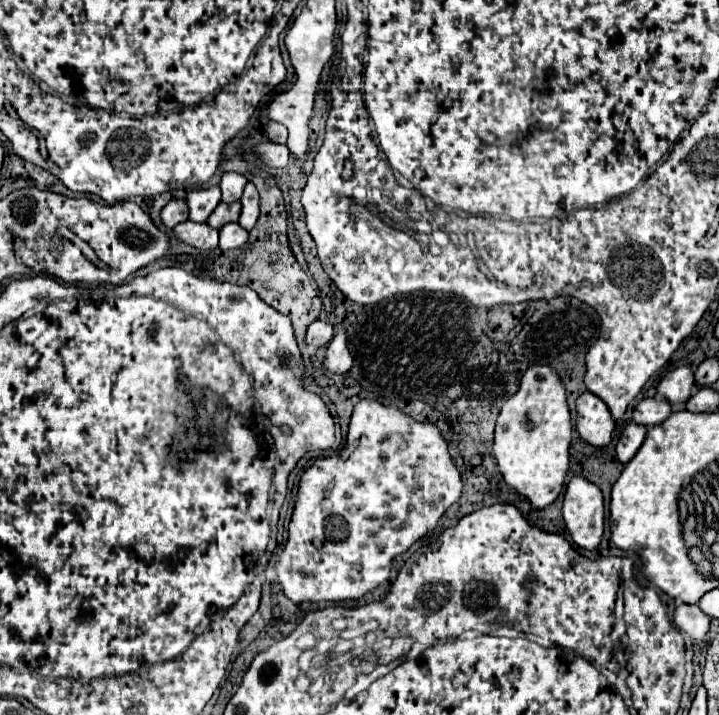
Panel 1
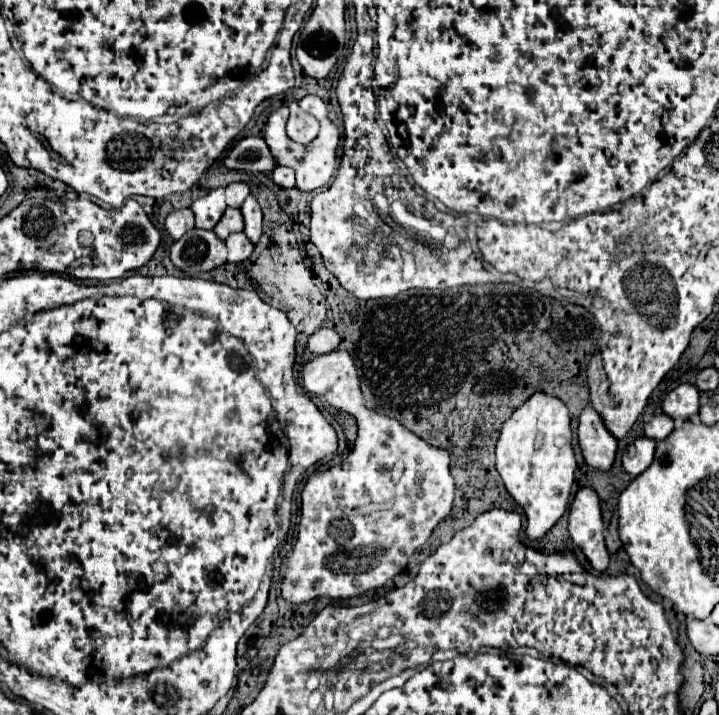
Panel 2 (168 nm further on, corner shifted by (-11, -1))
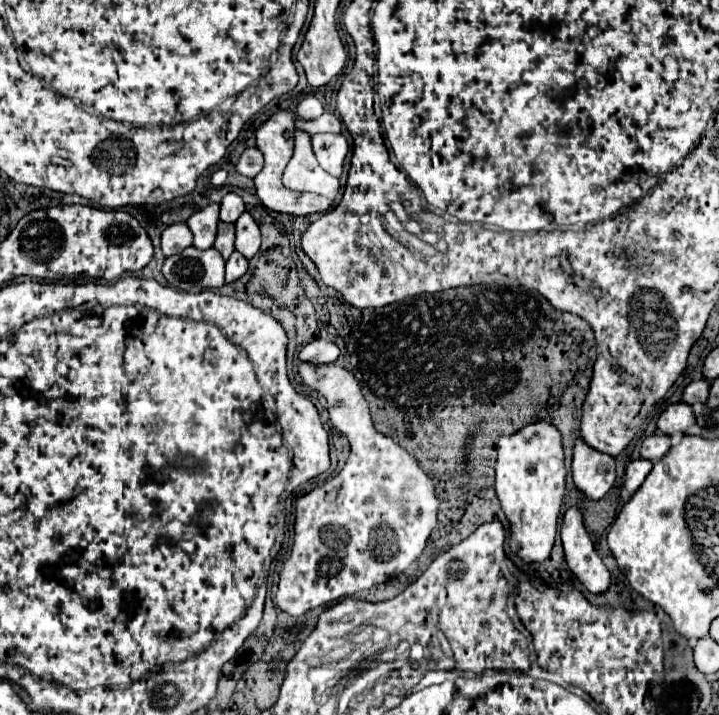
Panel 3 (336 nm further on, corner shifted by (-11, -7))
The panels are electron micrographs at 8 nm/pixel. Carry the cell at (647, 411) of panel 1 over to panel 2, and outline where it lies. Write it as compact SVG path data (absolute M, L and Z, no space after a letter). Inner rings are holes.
M657 415L653 417L653 421L645 425L645 437L655 441L663 441L671 431L673 431L673 419L667 415Z

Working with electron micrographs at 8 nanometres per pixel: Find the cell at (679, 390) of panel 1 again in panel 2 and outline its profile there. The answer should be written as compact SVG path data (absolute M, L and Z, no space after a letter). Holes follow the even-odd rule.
M679 385L663 401L663 413L671 419L689 419L699 411L699 391L695 385Z

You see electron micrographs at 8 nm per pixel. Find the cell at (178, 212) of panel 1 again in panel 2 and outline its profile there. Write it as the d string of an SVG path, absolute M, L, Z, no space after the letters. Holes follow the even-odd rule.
M177 209L167 215L165 219L165 229L173 237L173 241L181 239L189 229L193 227L193 213L191 209Z

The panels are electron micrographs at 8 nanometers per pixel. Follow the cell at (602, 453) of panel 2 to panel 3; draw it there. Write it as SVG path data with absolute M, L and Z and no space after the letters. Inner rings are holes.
M581 439L575 441L571 469L577 489L581 489L589 499L601 499L615 483L613 457L587 447L587 443L583 443Z

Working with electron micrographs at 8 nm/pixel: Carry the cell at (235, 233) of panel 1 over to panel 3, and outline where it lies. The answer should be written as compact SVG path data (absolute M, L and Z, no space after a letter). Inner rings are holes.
M233 251L231 257L227 259L227 275L225 275L227 283L243 277L245 271L247 271L247 259L243 255L239 255L239 251Z

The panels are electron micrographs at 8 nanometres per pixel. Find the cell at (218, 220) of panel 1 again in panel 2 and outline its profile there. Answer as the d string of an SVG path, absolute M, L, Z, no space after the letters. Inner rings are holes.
M227 209L213 231L221 241L225 241L231 233L243 231L243 215L239 213L239 209Z

